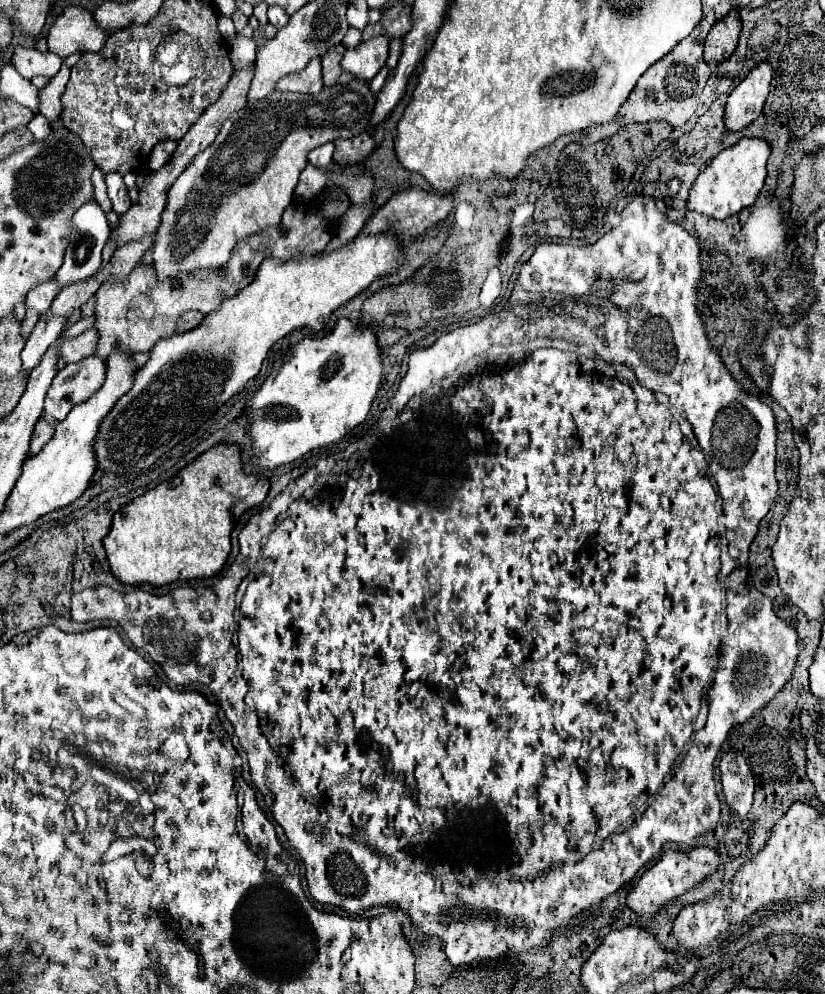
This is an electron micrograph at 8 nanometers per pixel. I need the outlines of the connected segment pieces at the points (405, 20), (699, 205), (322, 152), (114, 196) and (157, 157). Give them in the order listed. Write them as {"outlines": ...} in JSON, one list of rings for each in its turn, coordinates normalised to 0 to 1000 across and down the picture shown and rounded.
{"outlines":[[[[486,2],[479,4],[476,8],[464,12],[464,18],[457,24],[445,24],[445,28],[440,30],[440,40],[452,38],[457,34],[467,34],[472,38],[481,38],[481,36],[491,36],[498,30],[498,6],[488,6]]],[[[898,139],[891,147],[879,149],[872,157],[867,157],[867,161],[862,161],[862,165],[855,169],[855,173],[850,173],[850,177],[842,181],[838,193],[835,193],[835,201],[833,201],[833,209],[850,213],[859,219],[867,221],[879,221],[893,213],[898,213],[901,209],[910,209],[925,189],[932,159],[932,145],[922,139]]],[[[396,143],[375,155],[375,163],[384,169],[399,169],[404,165],[404,153],[406,153],[406,147]]],[[[130,175],[127,177],[127,185],[130,185],[132,199],[137,203],[137,211],[147,217],[159,207],[159,201],[156,201],[156,195],[154,195],[154,187],[149,185],[149,177]]],[[[210,141],[193,143],[193,145],[185,149],[183,157],[181,157],[181,169],[190,173],[195,167],[200,167],[200,165],[205,163],[205,159],[210,157],[212,149],[215,149],[215,143],[210,143]]]]}

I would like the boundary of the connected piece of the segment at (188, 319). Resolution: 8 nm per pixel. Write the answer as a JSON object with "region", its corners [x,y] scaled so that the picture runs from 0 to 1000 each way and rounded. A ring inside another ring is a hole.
{"region":[[[224,314],[224,316],[217,320],[217,326],[215,326],[215,330],[212,330],[212,336],[222,336],[222,334],[236,330],[239,326],[244,326],[244,322],[246,322],[246,318],[244,318],[241,314]]]}

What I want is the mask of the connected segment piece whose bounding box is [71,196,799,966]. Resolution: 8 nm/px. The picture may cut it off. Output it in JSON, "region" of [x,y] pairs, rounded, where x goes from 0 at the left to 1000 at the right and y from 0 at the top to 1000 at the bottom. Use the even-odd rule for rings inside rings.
{"region":[[[775,197],[775,199],[770,199],[770,201],[767,201],[767,203],[765,203],[765,205],[762,205],[762,207],[760,207],[760,209],[758,209],[758,211],[755,211],[755,213],[758,213],[758,215],[753,215],[753,225],[750,225],[750,227],[748,227],[748,229],[743,229],[743,231],[741,231],[741,233],[736,233],[736,235],[731,235],[731,237],[728,237],[728,241],[724,241],[724,243],[721,243],[721,245],[716,245],[716,247],[709,247],[709,249],[702,249],[702,247],[685,247],[685,245],[675,245],[675,244],[670,244],[670,243],[664,243],[664,242],[663,242],[663,240],[656,240],[656,239],[655,239],[655,240],[653,240],[653,239],[652,239],[652,240],[651,240],[651,236],[647,236],[647,235],[651,235],[651,234],[650,234],[650,231],[648,231],[648,226],[650,226],[650,225],[651,225],[651,223],[648,223],[648,222],[647,222],[647,221],[646,221],[646,212],[647,212],[647,205],[646,205],[646,204],[647,204],[647,203],[634,203],[634,205],[629,205],[629,207],[627,207],[627,209],[624,209],[624,211],[622,211],[622,213],[617,213],[617,215],[602,215],[602,213],[600,213],[600,211],[595,211],[595,209],[590,209],[590,207],[585,207],[585,209],[576,209],[576,207],[573,207],[573,205],[568,205],[568,203],[566,203],[566,201],[559,201],[559,199],[555,199],[555,202],[554,202],[554,205],[553,205],[553,206],[555,206],[555,207],[553,207],[553,208],[552,208],[552,212],[550,212],[550,219],[549,219],[549,221],[548,221],[548,222],[547,222],[547,224],[545,224],[545,228],[547,228],[547,235],[561,235],[561,237],[564,237],[564,235],[571,235],[571,237],[573,237],[573,241],[585,241],[585,239],[593,239],[593,241],[595,241],[595,239],[598,239],[598,237],[605,237],[605,239],[602,239],[602,243],[605,243],[605,254],[595,254],[595,256],[605,256],[605,266],[602,266],[602,268],[600,268],[600,270],[595,270],[595,272],[593,272],[593,274],[590,274],[590,278],[588,278],[588,282],[585,282],[585,286],[583,286],[583,292],[581,292],[581,298],[578,298],[578,302],[581,302],[581,310],[578,310],[578,312],[573,312],[573,314],[566,314],[566,316],[556,316],[556,318],[542,318],[542,320],[535,320],[535,322],[525,322],[525,324],[520,324],[520,326],[518,326],[518,328],[525,328],[525,330],[527,330],[527,332],[525,332],[525,334],[522,334],[522,336],[518,336],[518,338],[513,338],[513,340],[508,340],[508,342],[503,342],[503,344],[501,344],[501,346],[498,346],[498,348],[496,348],[496,350],[493,350],[493,353],[496,353],[496,365],[495,365],[495,354],[493,354],[493,356],[492,356],[492,358],[491,358],[491,359],[490,359],[490,361],[488,361],[488,364],[487,364],[487,365],[486,365],[486,373],[485,373],[485,376],[484,376],[484,378],[482,378],[482,382],[481,382],[481,383],[480,383],[480,385],[479,385],[479,387],[478,387],[478,393],[479,393],[479,392],[480,392],[480,390],[479,390],[479,388],[481,388],[481,386],[484,386],[484,384],[485,384],[485,381],[486,381],[486,380],[488,380],[488,379],[490,379],[490,378],[491,378],[491,380],[488,380],[488,382],[486,382],[486,386],[484,386],[484,390],[481,390],[481,394],[479,394],[479,398],[476,398],[476,400],[474,400],[474,402],[472,402],[472,408],[469,408],[469,412],[474,412],[474,416],[472,416],[472,414],[469,414],[469,412],[464,412],[464,416],[462,416],[462,421],[459,421],[459,423],[457,423],[457,425],[455,425],[455,429],[452,429],[452,431],[450,431],[450,433],[447,433],[447,435],[445,435],[445,437],[442,437],[442,439],[440,439],[440,441],[438,441],[438,443],[435,443],[435,445],[430,445],[430,449],[425,449],[425,451],[421,451],[421,452],[419,452],[419,453],[418,453],[418,454],[416,454],[416,455],[412,455],[412,456],[407,456],[407,457],[401,457],[401,458],[399,458],[399,459],[402,459],[402,460],[404,460],[404,461],[402,461],[402,462],[405,462],[405,464],[404,464],[404,468],[405,468],[405,465],[407,465],[407,466],[406,466],[406,468],[405,468],[405,469],[404,469],[404,471],[402,471],[402,472],[401,472],[401,473],[400,473],[400,475],[399,475],[399,477],[392,477],[392,479],[384,479],[384,478],[383,478],[383,474],[384,474],[384,473],[383,473],[383,470],[382,470],[382,468],[381,468],[381,469],[379,469],[379,470],[378,470],[378,471],[376,471],[376,472],[375,472],[375,473],[373,473],[373,474],[372,474],[372,475],[371,475],[371,476],[368,476],[368,477],[367,477],[367,478],[365,478],[365,479],[364,479],[364,480],[361,480],[361,481],[360,481],[360,482],[358,482],[358,483],[356,483],[356,484],[354,484],[354,485],[352,485],[352,486],[350,486],[350,488],[349,488],[349,489],[348,489],[348,490],[347,490],[347,491],[345,491],[345,492],[344,492],[344,493],[343,493],[343,494],[341,494],[341,495],[339,495],[339,496],[338,496],[338,497],[337,497],[337,498],[336,498],[336,499],[335,499],[335,500],[333,500],[333,502],[332,502],[332,503],[331,503],[331,505],[330,505],[330,506],[328,506],[328,507],[327,507],[327,509],[326,509],[326,511],[324,511],[324,513],[316,513],[316,515],[312,515],[312,517],[309,517],[309,519],[304,519],[304,521],[302,521],[302,525],[299,525],[299,529],[297,529],[297,531],[295,531],[295,537],[290,537],[290,549],[292,549],[292,553],[290,553],[290,559],[287,559],[287,561],[285,561],[285,567],[282,567],[282,569],[280,569],[280,571],[278,571],[278,581],[280,581],[280,582],[279,582],[279,586],[278,586],[278,585],[275,585],[275,588],[274,588],[274,589],[273,589],[273,586],[270,586],[270,589],[267,589],[267,588],[265,588],[265,587],[267,587],[267,584],[268,584],[268,581],[265,581],[265,582],[264,582],[264,585],[263,585],[263,588],[261,588],[261,589],[256,589],[256,590],[246,590],[246,592],[245,592],[245,591],[242,591],[242,592],[236,592],[236,591],[232,591],[232,590],[218,590],[218,591],[213,591],[213,592],[212,592],[212,594],[210,594],[210,596],[207,596],[207,598],[200,598],[200,600],[188,600],[188,598],[183,598],[183,596],[176,596],[176,594],[171,594],[171,592],[164,592],[164,594],[159,594],[159,596],[156,596],[156,598],[147,598],[147,596],[139,596],[139,594],[135,594],[135,592],[130,592],[130,590],[118,590],[118,592],[108,592],[108,594],[98,594],[98,596],[93,596],[93,598],[88,598],[88,608],[86,608],[86,622],[88,622],[88,624],[91,624],[91,626],[110,626],[110,624],[127,624],[127,622],[130,622],[130,624],[139,624],[139,626],[142,626],[142,628],[144,628],[144,630],[147,630],[147,632],[149,632],[149,634],[152,634],[152,638],[154,638],[154,640],[156,640],[156,644],[159,644],[159,646],[161,646],[161,650],[166,650],[166,652],[173,652],[173,654],[178,654],[178,656],[181,656],[181,660],[183,660],[183,662],[185,662],[185,664],[188,664],[188,666],[190,666],[190,668],[193,668],[193,670],[195,670],[195,672],[198,672],[198,676],[200,676],[200,678],[202,678],[202,680],[205,680],[205,682],[207,682],[207,684],[210,684],[210,686],[212,686],[212,688],[215,688],[215,689],[216,689],[216,690],[219,690],[219,691],[221,691],[221,690],[222,690],[222,691],[224,691],[224,694],[234,694],[234,695],[239,695],[239,696],[241,696],[241,693],[242,693],[242,695],[245,695],[245,698],[246,698],[246,699],[247,699],[247,700],[248,700],[248,701],[250,701],[250,702],[251,702],[251,703],[252,703],[252,705],[253,705],[253,706],[256,706],[256,707],[259,707],[259,704],[263,704],[263,707],[264,707],[264,709],[265,709],[265,711],[267,711],[267,712],[270,712],[270,716],[273,716],[273,720],[274,720],[274,721],[275,721],[275,723],[276,723],[276,724],[278,724],[278,726],[280,726],[280,728],[282,728],[282,732],[285,732],[285,738],[287,738],[287,742],[290,742],[290,748],[292,748],[292,753],[295,753],[295,755],[297,755],[297,757],[299,757],[299,765],[302,765],[302,767],[299,767],[299,769],[302,769],[302,777],[304,777],[304,785],[307,785],[307,789],[309,789],[309,793],[312,793],[312,795],[314,795],[314,797],[316,797],[316,798],[318,798],[318,799],[319,799],[319,805],[321,805],[321,809],[324,809],[324,811],[326,811],[326,815],[328,815],[328,819],[331,819],[331,823],[333,823],[333,827],[336,827],[336,829],[338,829],[338,831],[341,831],[341,833],[343,833],[343,837],[345,837],[345,841],[348,841],[348,843],[350,843],[350,847],[353,847],[353,851],[355,851],[355,853],[358,853],[358,855],[360,855],[360,857],[362,857],[362,861],[365,861],[365,863],[367,863],[367,869],[370,869],[370,881],[372,881],[372,889],[375,889],[375,897],[377,897],[377,901],[379,901],[379,905],[384,905],[384,907],[389,907],[389,909],[401,909],[401,911],[408,911],[408,913],[416,913],[416,915],[421,915],[421,918],[423,918],[423,920],[433,920],[433,918],[440,918],[440,915],[445,915],[445,913],[452,913],[452,911],[467,911],[467,909],[476,909],[476,907],[479,907],[479,909],[481,909],[481,911],[484,911],[484,913],[488,913],[488,918],[493,918],[493,920],[496,920],[496,922],[498,922],[498,928],[501,928],[501,930],[503,930],[503,932],[505,932],[505,934],[510,934],[510,936],[513,936],[513,938],[515,938],[515,940],[518,940],[518,942],[532,942],[532,944],[535,944],[535,946],[537,946],[537,948],[539,948],[539,958],[542,958],[542,964],[544,964],[544,966],[547,966],[547,970],[549,970],[549,972],[559,972],[559,970],[568,970],[568,968],[573,968],[573,966],[578,966],[578,964],[605,964],[605,962],[610,962],[610,960],[615,960],[615,958],[622,958],[622,960],[629,960],[629,958],[639,958],[639,956],[644,956],[644,954],[651,954],[651,956],[656,956],[656,954],[658,954],[658,952],[661,952],[661,950],[663,950],[663,946],[665,946],[665,944],[668,944],[668,942],[670,942],[670,938],[673,938],[673,936],[675,936],[675,934],[678,934],[678,932],[685,932],[685,930],[687,930],[687,928],[690,928],[690,926],[692,926],[692,922],[699,922],[699,920],[704,920],[704,918],[707,918],[707,915],[712,915],[712,913],[714,913],[714,911],[719,911],[719,909],[724,909],[724,907],[728,907],[728,905],[731,905],[731,903],[733,903],[733,901],[738,901],[738,899],[743,899],[743,897],[748,897],[748,895],[750,895],[750,893],[753,893],[753,891],[758,891],[758,889],[760,889],[760,887],[765,887],[765,885],[767,885],[767,881],[770,881],[770,879],[772,879],[772,877],[775,877],[775,875],[777,875],[777,873],[779,873],[779,871],[782,871],[782,867],[787,867],[787,865],[789,865],[789,863],[792,863],[792,861],[796,861],[796,859],[799,859],[799,857],[801,857],[801,853],[804,853],[804,851],[806,851],[806,849],[808,849],[808,847],[818,847],[818,849],[833,849],[833,847],[838,847],[838,845],[840,845],[840,843],[842,843],[842,841],[847,841],[847,839],[855,839],[855,837],[859,837],[859,835],[864,835],[864,833],[867,833],[867,829],[869,829],[869,827],[872,827],[872,815],[874,815],[874,807],[872,807],[872,801],[869,801],[869,795],[867,795],[867,771],[864,771],[864,767],[867,767],[867,763],[869,763],[869,761],[872,761],[872,755],[874,755],[874,751],[876,751],[876,746],[879,746],[879,744],[881,744],[881,740],[884,740],[884,736],[886,736],[886,734],[888,734],[888,732],[891,732],[891,730],[896,730],[896,728],[901,728],[901,726],[903,726],[903,724],[905,724],[905,722],[910,722],[910,720],[913,720],[913,716],[915,716],[915,714],[918,714],[918,712],[922,712],[922,710],[927,710],[927,708],[930,708],[930,706],[932,706],[932,704],[935,704],[935,702],[937,702],[937,700],[939,700],[939,698],[942,698],[942,696],[944,696],[944,694],[947,694],[947,692],[949,692],[949,688],[952,688],[952,686],[954,686],[954,684],[956,684],[956,682],[959,682],[959,676],[961,676],[961,670],[964,670],[964,664],[966,664],[966,658],[968,658],[968,652],[966,652],[966,636],[964,636],[964,632],[961,632],[961,630],[956,630],[956,628],[952,628],[952,626],[949,626],[949,624],[947,624],[947,622],[944,622],[944,620],[942,620],[942,618],[939,618],[939,614],[937,614],[937,608],[935,608],[935,604],[932,604],[932,602],[930,602],[930,600],[925,600],[925,598],[922,598],[922,596],[920,596],[920,594],[918,594],[918,592],[915,592],[915,590],[913,590],[913,586],[910,586],[910,577],[908,577],[908,571],[905,571],[905,557],[908,557],[908,549],[910,549],[910,545],[913,545],[913,541],[915,541],[915,537],[918,537],[918,531],[920,531],[920,525],[922,525],[922,523],[925,523],[925,521],[927,521],[927,517],[930,517],[930,515],[932,515],[932,511],[935,511],[935,507],[937,507],[937,505],[939,505],[939,501],[942,501],[942,483],[939,483],[939,443],[942,443],[942,427],[939,427],[939,421],[937,421],[937,414],[935,414],[935,410],[932,410],[932,408],[930,408],[930,406],[925,406],[925,404],[922,404],[922,402],[920,402],[920,400],[918,400],[918,398],[910,398],[910,396],[908,396],[908,394],[903,394],[903,392],[901,392],[901,390],[898,390],[898,388],[896,388],[896,386],[893,386],[893,382],[891,382],[891,380],[888,380],[888,378],[886,378],[886,374],[884,374],[884,372],[881,372],[881,370],[879,370],[879,366],[876,366],[876,362],[874,362],[874,358],[872,358],[872,354],[869,354],[869,352],[867,352],[867,350],[864,350],[864,348],[862,348],[862,344],[859,344],[859,340],[857,340],[857,334],[855,334],[855,322],[852,322],[852,318],[850,318],[850,316],[847,316],[847,312],[845,312],[845,300],[847,300],[847,296],[845,296],[845,290],[847,290],[847,284],[850,284],[850,280],[852,280],[852,274],[855,274],[855,272],[852,272],[852,266],[850,266],[850,249],[847,249],[847,239],[845,239],[845,237],[838,237],[838,235],[835,235],[835,233],[830,233],[830,231],[828,231],[828,229],[825,229],[825,227],[823,227],[823,225],[818,225],[818,223],[813,223],[813,221],[811,221],[811,219],[808,219],[808,217],[806,217],[806,215],[801,215],[801,213],[799,213],[799,209],[796,209],[796,207],[794,207],[794,203],[792,203],[792,201],[789,201],[789,199],[784,199],[784,197]],[[583,225],[598,225],[598,227],[615,227],[615,237],[612,237],[612,231],[610,231],[610,235],[605,235],[605,233],[607,233],[607,231],[605,231],[605,229],[602,229],[602,231],[600,231],[600,229],[593,229],[593,231],[583,231],[583,233],[561,233],[561,231],[571,231],[571,229],[573,229],[573,227],[583,227]],[[636,227],[639,227],[639,235],[632,235],[632,237],[636,237],[636,239],[639,239],[639,241],[632,241],[632,237],[629,237],[629,235],[619,235],[619,231],[627,231],[627,229],[636,229]],[[615,247],[619,247],[619,249],[627,249],[627,252],[624,252],[624,254],[619,254],[619,256],[627,256],[627,258],[632,258],[632,263],[633,263],[633,257],[634,257],[634,255],[635,255],[635,254],[638,254],[638,253],[639,253],[639,252],[642,252],[642,253],[645,253],[645,252],[647,252],[647,253],[646,253],[646,256],[645,256],[645,258],[644,258],[644,259],[642,259],[642,260],[641,260],[641,261],[640,261],[640,260],[639,260],[639,263],[638,263],[638,261],[636,261],[636,264],[635,264],[635,265],[633,265],[633,264],[632,264],[632,263],[629,263],[629,262],[627,262],[627,266],[624,266],[624,270],[622,270],[622,276],[619,276],[619,280],[617,280],[617,284],[615,284],[615,288],[612,288],[612,286],[610,286],[610,278],[607,278],[607,272],[605,272],[605,268],[607,268],[607,258],[610,258],[610,252],[612,252],[612,249],[615,249]],[[753,310],[770,310],[770,314],[775,314],[775,320],[753,320]],[[303,575],[304,575],[304,576],[307,576],[307,577],[308,577],[308,579],[309,579],[309,581],[308,581],[308,579],[307,579],[307,584],[304,584],[304,586],[302,586],[302,590],[299,590],[299,594],[297,594],[297,600],[295,600],[295,604],[292,604],[292,610],[290,610],[290,612],[287,612],[287,610],[286,610],[286,606],[285,606],[285,597],[286,597],[286,594],[287,594],[287,593],[288,593],[288,591],[290,591],[290,589],[291,589],[291,588],[292,588],[292,587],[293,587],[293,585],[295,585],[295,584],[296,584],[296,582],[297,582],[297,581],[298,581],[298,580],[299,580],[299,579],[301,579],[301,578],[302,578],[302,576],[303,576]],[[288,625],[290,625],[290,642],[288,642],[288,648],[290,648],[290,654],[287,654],[287,653],[286,653],[286,652],[285,652],[285,649],[282,649],[282,647],[281,647],[281,640],[282,640],[282,638],[284,638],[284,637],[285,637],[285,636],[287,636],[287,634],[288,634]],[[612,833],[615,833],[615,849],[612,849],[612,855],[615,855],[615,865],[612,865],[612,861],[610,861],[610,851],[598,851],[598,841],[600,841],[600,839],[602,839],[602,841],[605,841],[605,839],[607,839],[607,837],[612,837]],[[481,861],[513,861],[513,863],[518,863],[518,865],[520,865],[520,869],[522,869],[522,873],[530,873],[530,871],[532,871],[532,869],[542,869],[542,871],[544,871],[544,873],[561,873],[561,877],[573,877],[573,875],[581,875],[581,873],[610,873],[610,871],[612,871],[612,877],[619,877],[619,881],[629,881],[629,883],[615,883],[615,885],[610,885],[610,887],[605,887],[605,889],[600,889],[600,887],[595,887],[595,885],[590,885],[590,883],[585,883],[585,885],[578,885],[578,887],[576,887],[576,889],[552,889],[552,887],[535,887],[535,885],[532,885],[532,883],[527,883],[527,881],[522,881],[522,879],[498,879],[498,877],[491,877],[491,875],[488,875],[488,873],[481,873],[481,875],[479,875],[479,871],[481,871],[481,869],[479,869],[479,865],[476,865],[476,863],[481,863]]]}

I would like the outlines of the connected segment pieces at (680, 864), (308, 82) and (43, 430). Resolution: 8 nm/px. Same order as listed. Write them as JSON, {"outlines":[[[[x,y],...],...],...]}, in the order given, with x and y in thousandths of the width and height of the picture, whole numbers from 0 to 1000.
{"outlines":[[[[847,851],[847,853],[840,853],[835,857],[808,855],[792,873],[779,877],[779,881],[775,883],[770,893],[760,899],[760,911],[779,924],[794,922],[801,911],[806,911],[808,907],[823,903],[838,891],[852,887],[859,879],[864,879],[869,875],[869,871],[872,871],[872,863],[869,863],[867,855],[862,855],[862,853]]],[[[387,58],[377,60],[367,72],[345,76],[333,85],[338,93],[365,93],[365,95],[384,95],[392,91],[392,76],[389,76],[389,62]]],[[[47,421],[47,425],[42,427],[42,433],[40,433],[40,439],[38,439],[38,457],[50,455],[52,447],[57,447],[57,443],[62,443],[62,439],[64,439],[64,427]]]]}

